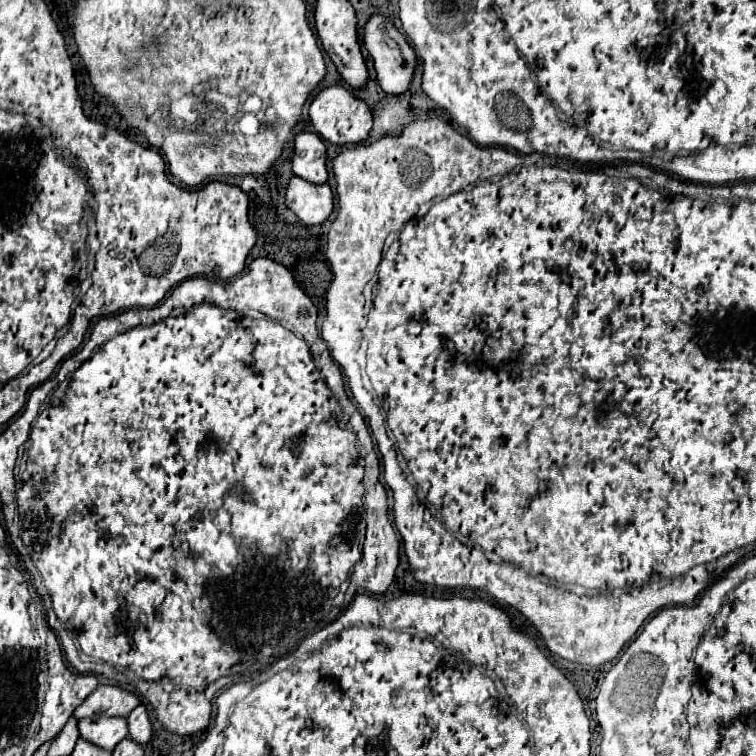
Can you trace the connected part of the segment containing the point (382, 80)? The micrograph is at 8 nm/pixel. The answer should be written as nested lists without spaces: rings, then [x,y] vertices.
[[[372,15],[364,27],[364,33],[362,33],[362,39],[364,39],[364,45],[368,49],[368,53],[372,55],[374,59],[374,69],[376,69],[376,79],[382,87],[384,93],[388,95],[402,95],[408,91],[410,83],[412,83],[412,77],[414,77],[414,71],[416,71],[416,53],[414,49],[406,43],[406,39],[396,31],[394,23],[382,15]]]

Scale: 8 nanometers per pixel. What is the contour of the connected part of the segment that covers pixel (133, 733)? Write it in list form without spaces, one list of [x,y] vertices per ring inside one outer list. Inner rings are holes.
[[[138,705],[130,715],[128,715],[128,735],[132,741],[146,745],[150,741],[152,735],[152,727],[150,727],[150,719],[148,719],[148,711],[144,705]]]

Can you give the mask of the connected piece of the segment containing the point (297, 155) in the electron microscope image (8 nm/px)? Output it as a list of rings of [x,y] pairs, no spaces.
[[[300,133],[296,135],[296,151],[292,157],[292,169],[298,177],[308,179],[310,183],[326,183],[328,169],[326,169],[326,145],[314,133]]]

